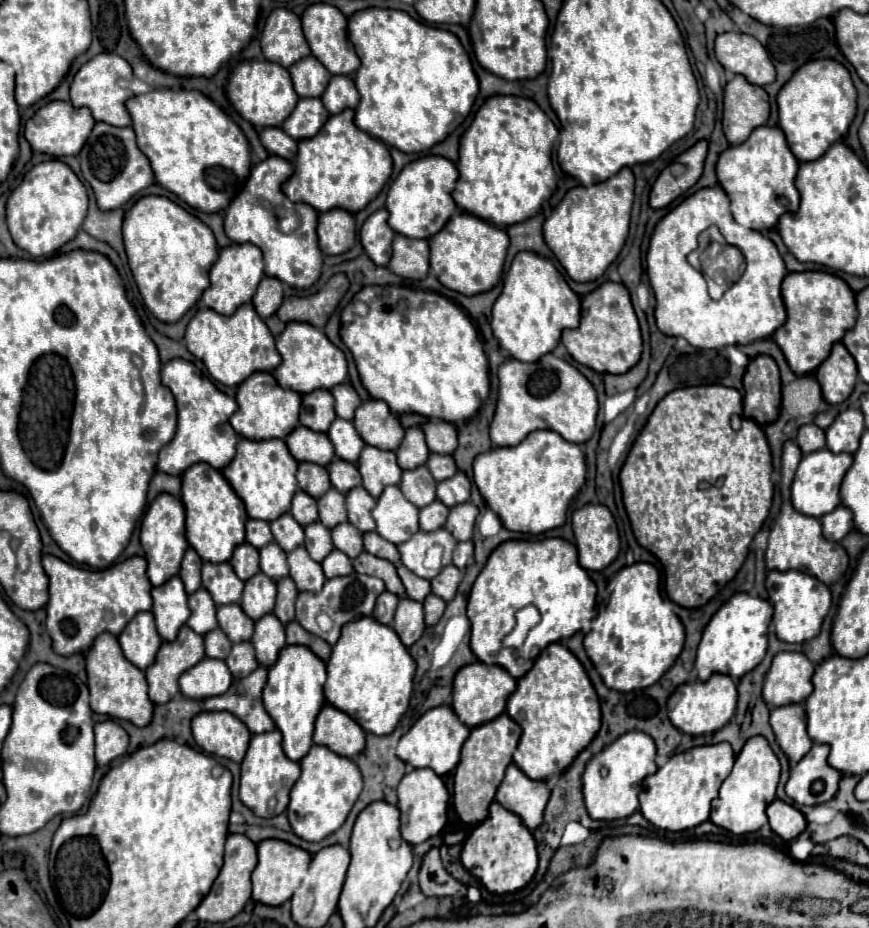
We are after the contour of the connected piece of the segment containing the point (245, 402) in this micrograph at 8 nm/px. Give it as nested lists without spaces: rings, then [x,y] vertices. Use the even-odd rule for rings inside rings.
[[[254,372],[248,380],[238,386],[236,402],[238,412],[230,416],[232,428],[248,438],[248,440],[270,440],[270,438],[286,438],[298,426],[302,396],[292,390],[280,388],[270,372]]]

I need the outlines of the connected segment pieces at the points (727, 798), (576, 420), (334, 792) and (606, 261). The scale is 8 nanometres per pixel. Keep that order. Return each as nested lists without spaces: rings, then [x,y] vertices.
[[[754,736],[752,740],[748,740],[748,744],[744,744],[744,752],[738,754],[736,764],[730,776],[724,780],[718,798],[712,800],[710,822],[738,836],[760,830],[768,822],[766,806],[776,798],[778,780],[780,780],[778,758],[774,756],[764,736]]]
[[[548,354],[538,362],[526,364],[520,360],[506,360],[500,370],[500,394],[496,414],[490,424],[490,438],[494,446],[516,446],[534,430],[554,430],[564,440],[584,444],[596,428],[598,400],[594,386],[566,360]]]
[[[312,746],[310,752],[300,760],[302,774],[290,792],[290,804],[286,816],[292,832],[306,842],[320,842],[336,832],[348,818],[358,794],[362,792],[362,774],[352,760],[328,752],[328,748]]]
[[[622,168],[606,182],[592,188],[576,186],[544,222],[544,242],[556,254],[566,274],[574,282],[594,282],[620,254],[630,224],[630,208],[634,200],[634,174]]]

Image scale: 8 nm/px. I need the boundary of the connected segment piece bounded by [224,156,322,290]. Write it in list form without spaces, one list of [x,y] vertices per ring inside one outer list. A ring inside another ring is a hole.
[[[268,156],[264,162],[254,166],[244,190],[232,200],[232,204],[228,206],[228,210],[224,214],[224,230],[232,242],[236,242],[236,244],[250,242],[262,250],[264,264],[266,264],[266,268],[264,268],[266,276],[278,278],[280,282],[284,282],[292,288],[304,290],[304,288],[310,288],[318,280],[320,270],[322,270],[322,252],[316,244],[318,212],[308,204],[290,202],[280,192],[280,184],[284,180],[288,180],[288,176],[292,176],[292,166],[288,160],[280,160],[280,156]],[[278,208],[288,208],[288,210],[298,212],[298,216],[300,216],[298,230],[294,230],[290,234],[282,234],[278,230],[278,224],[276,224]]]

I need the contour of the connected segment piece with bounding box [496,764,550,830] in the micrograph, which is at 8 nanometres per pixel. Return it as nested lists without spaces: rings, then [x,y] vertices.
[[[514,764],[508,766],[506,776],[496,792],[496,802],[514,812],[528,830],[534,830],[542,824],[548,798],[548,784],[526,778]]]

